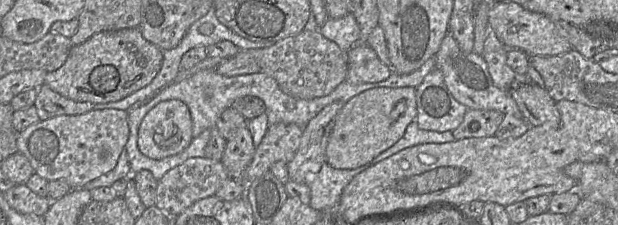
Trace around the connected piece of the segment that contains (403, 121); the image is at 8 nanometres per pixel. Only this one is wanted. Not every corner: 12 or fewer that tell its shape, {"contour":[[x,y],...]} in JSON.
{"contour":[[414,87],[372,88],[333,120],[326,161],[371,162],[417,115]]}

